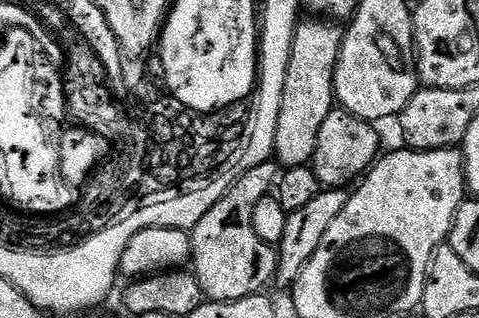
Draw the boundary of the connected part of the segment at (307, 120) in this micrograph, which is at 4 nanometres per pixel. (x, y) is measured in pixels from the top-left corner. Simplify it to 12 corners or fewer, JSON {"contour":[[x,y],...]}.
{"contour":[[332,19],[295,30],[273,155],[312,161],[335,107],[343,32]]}

